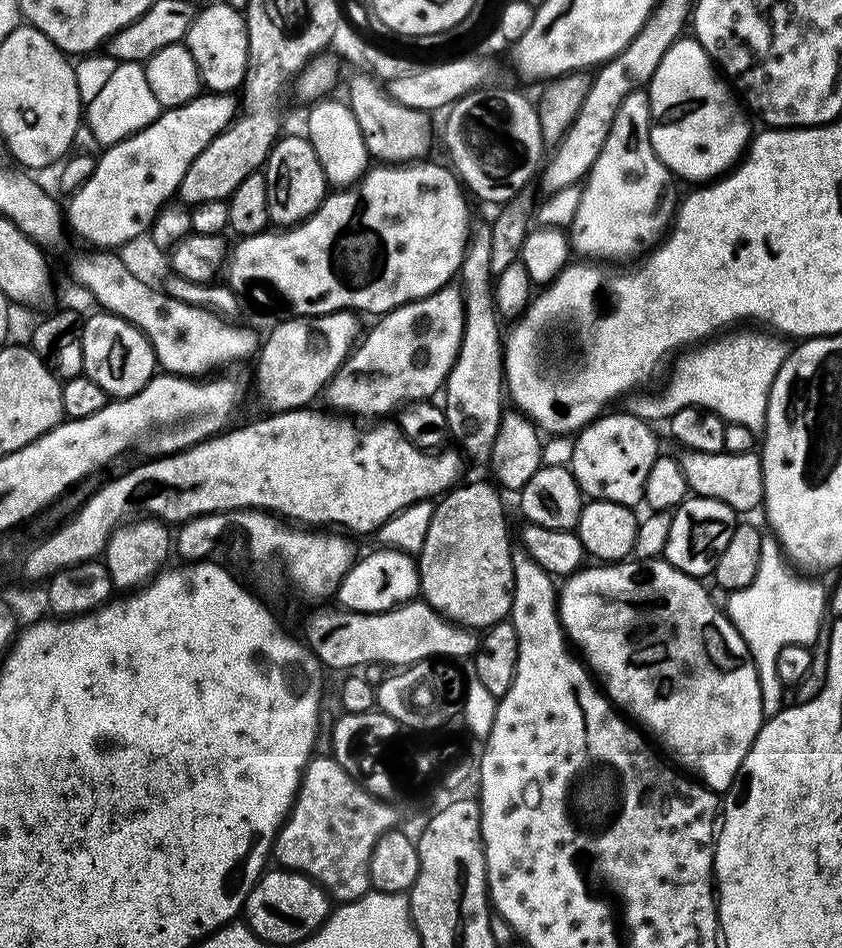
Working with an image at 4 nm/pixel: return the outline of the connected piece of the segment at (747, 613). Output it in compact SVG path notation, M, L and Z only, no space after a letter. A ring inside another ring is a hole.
M764 538L762 554L758 558L758 574L754 574L754 582L729 594L726 615L738 630L738 634L742 634L758 670L765 717L777 716L786 704L786 688L780 683L776 669L779 650L791 644L811 646L825 623L826 588L812 580L815 579L801 574L789 563L775 539Z

